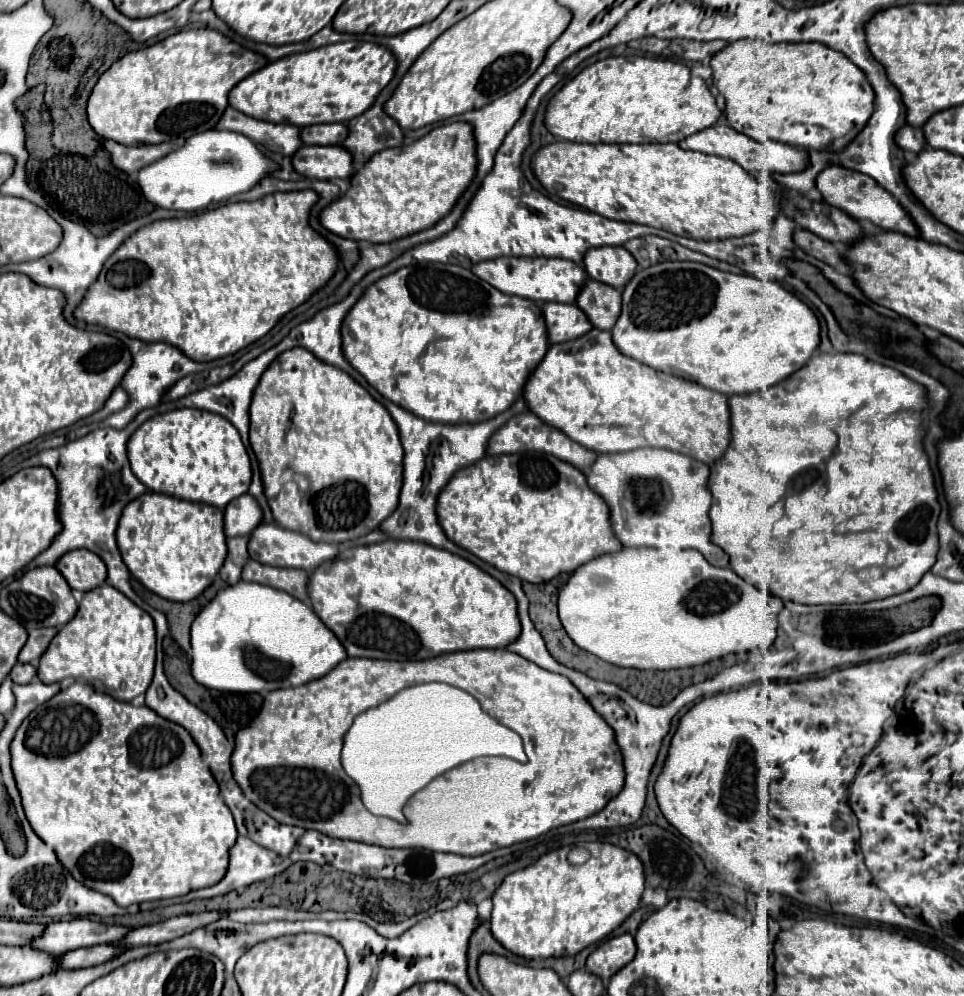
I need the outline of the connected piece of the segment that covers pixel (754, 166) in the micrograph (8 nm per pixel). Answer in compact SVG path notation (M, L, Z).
M716 124L712 128L706 128L704 132L692 134L688 138L684 138L680 144L680 148L684 150L698 150L698 152L706 152L706 154L716 154L722 158L730 158L736 164L740 164L742 168L746 168L746 172L760 172L766 170L770 174L792 174L792 172L802 172L810 166L810 158L806 150L798 150L794 146L782 144L782 142L756 142L740 132L736 132L734 128L726 126L726 124Z

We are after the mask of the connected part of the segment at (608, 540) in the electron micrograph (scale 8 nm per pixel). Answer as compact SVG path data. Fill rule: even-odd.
M544 452L484 456L446 484L436 512L452 542L532 584L548 582L602 554L622 550L612 530L610 508L588 486L586 474Z

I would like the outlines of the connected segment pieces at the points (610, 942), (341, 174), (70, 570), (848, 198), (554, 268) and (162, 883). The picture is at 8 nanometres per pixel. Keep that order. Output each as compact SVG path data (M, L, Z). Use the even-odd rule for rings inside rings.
M620 934L614 938L608 938L604 944L600 944L586 960L586 970L594 972L602 980L608 980L614 976L622 966L626 966L636 954L636 944L632 934Z
M303 145L292 158L298 174L306 178L352 178L354 156L341 145Z
M86 548L64 554L58 560L56 568L68 580L68 584L80 592L90 592L90 590L106 584L106 564L102 562L102 558L98 554L94 554Z
M830 164L826 166L818 178L816 178L816 188L822 194L822 200L828 202L830 206L836 206L840 210L844 210L846 214L850 214L854 220L870 220L872 224L880 226L886 232L902 232L906 236L920 236L918 234L918 226L912 220L912 216L902 208L902 204L890 196L882 186L878 186L878 182L874 182L874 178L844 168L840 164Z
M496 258L472 266L472 272L498 288L504 294L522 296L534 302L564 302L574 304L576 296L586 284L586 270L570 260L562 258Z
M76 682L66 690L60 690L50 702L38 706L18 728L18 734L14 736L14 744L10 744L12 750L12 766L14 766L14 778L18 782L18 790L22 794L24 812L34 826L34 832L50 846L54 846L60 862L72 872L74 878L84 882L86 886L100 890L102 894L108 894L114 898L118 906L130 906L146 900L162 900L162 898L176 898L184 896L192 890L206 888L212 884L218 884L222 876L228 870L228 858L230 848L234 846L234 840L238 838L238 830L234 824L234 816L230 808L226 806L220 786L210 772L208 762L202 758L200 748L196 746L194 738L188 734L186 728L182 728L176 722L170 722L162 716L158 716L148 706L132 706L126 702L118 702L108 694L96 692L88 682Z

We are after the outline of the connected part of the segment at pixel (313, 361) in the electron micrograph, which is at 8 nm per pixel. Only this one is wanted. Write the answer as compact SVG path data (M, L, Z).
M292 348L282 352L262 374L254 396L252 396L252 406L250 406L250 444L252 450L260 462L260 472L262 472L262 482L264 482L264 492L268 498L268 504L272 508L272 514L276 522L286 528L294 530L300 534L306 534L314 542L330 542L330 544L340 544L344 540L356 540L360 536L366 536L368 532L376 530L398 506L400 498L400 488L402 488L402 460L404 460L404 450L400 444L400 434L398 426L388 414L388 410L374 400L358 382L354 382L352 376L342 372L336 366L330 366L322 360L318 360L310 350L306 348Z

